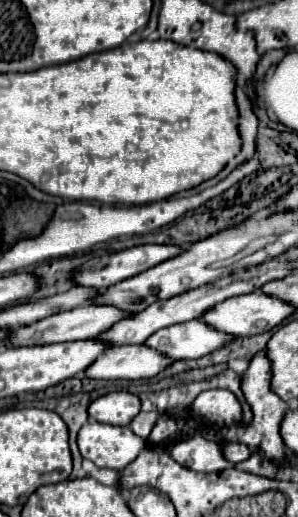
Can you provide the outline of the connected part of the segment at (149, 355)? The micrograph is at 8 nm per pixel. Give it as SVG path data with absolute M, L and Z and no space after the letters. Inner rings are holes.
M120 345L120 347L112 347L110 351L106 351L106 355L102 355L102 359L96 359L94 365L90 367L90 371L86 371L84 375L90 379L152 379L158 373L162 373L164 369L168 369L176 359L170 359L168 355L148 347L148 345Z

